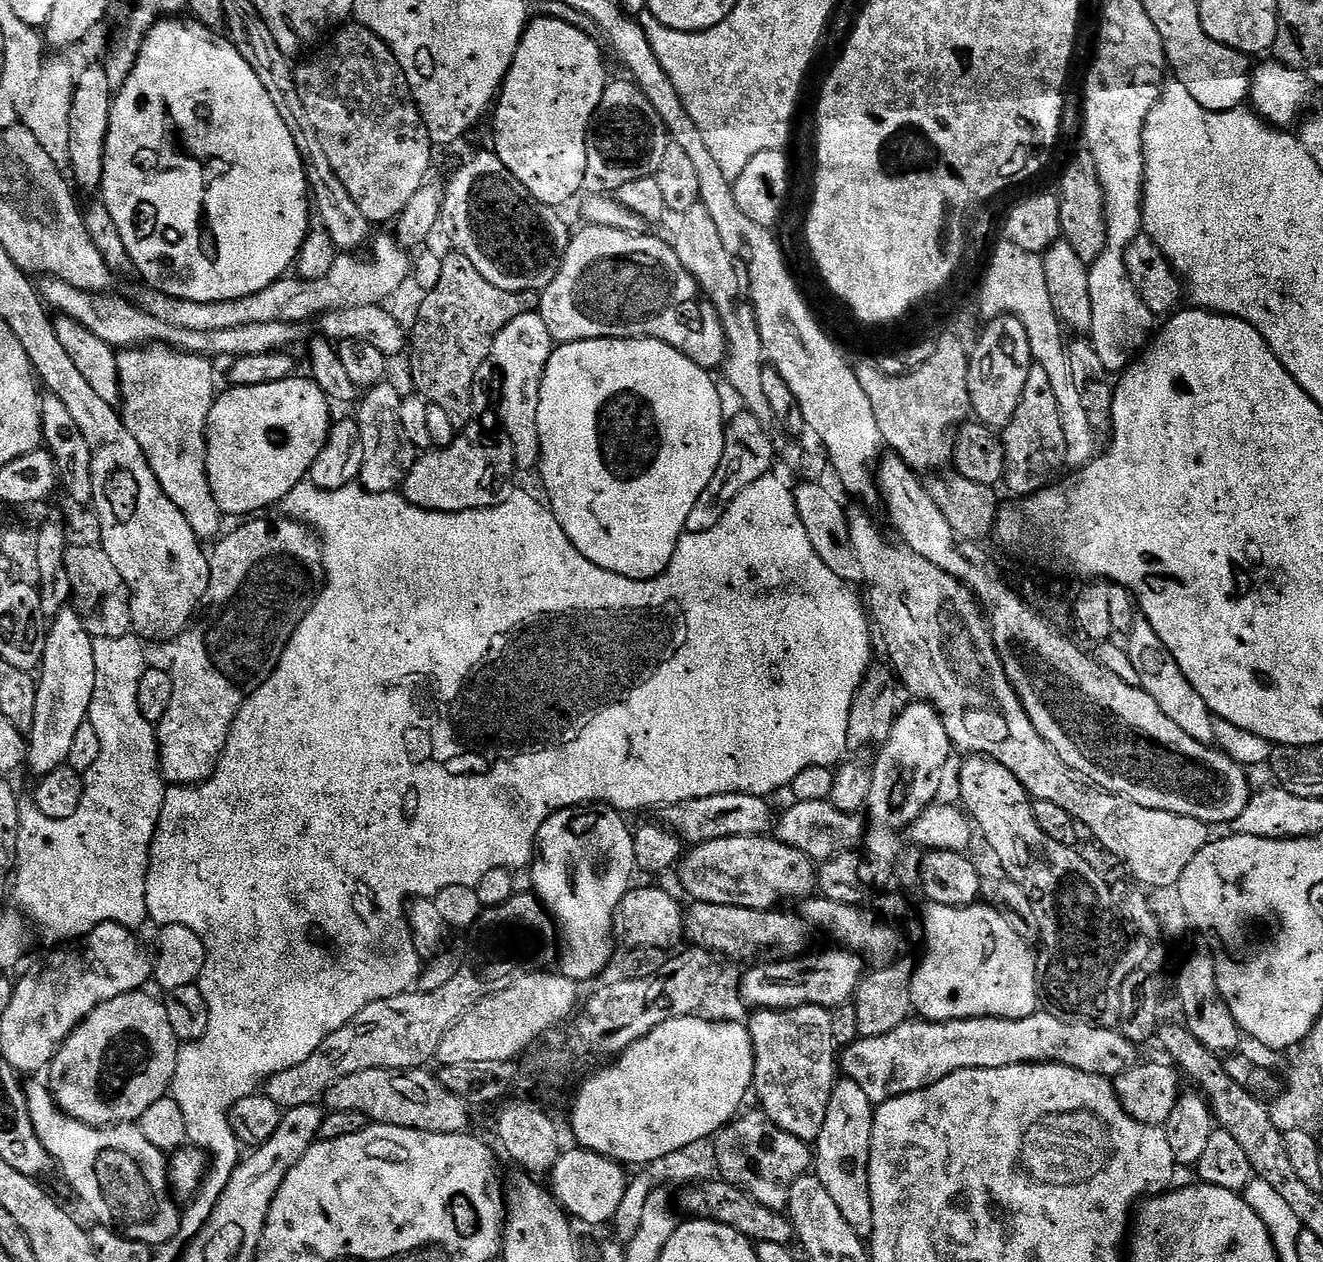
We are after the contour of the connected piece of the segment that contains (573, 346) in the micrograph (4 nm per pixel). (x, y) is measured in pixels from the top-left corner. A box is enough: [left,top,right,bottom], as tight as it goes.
[538,340,726,580]

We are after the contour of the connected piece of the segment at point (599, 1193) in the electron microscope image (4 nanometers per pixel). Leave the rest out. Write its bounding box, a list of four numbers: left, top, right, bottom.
[550,1146,630,1224]

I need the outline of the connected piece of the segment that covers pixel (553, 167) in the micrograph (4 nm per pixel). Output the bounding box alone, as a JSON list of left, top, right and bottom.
[494,16,610,206]

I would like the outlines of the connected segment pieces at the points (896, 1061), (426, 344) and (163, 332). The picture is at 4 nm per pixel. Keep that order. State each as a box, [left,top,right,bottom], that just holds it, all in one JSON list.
[[838,1010,1137,1105],[410,250,540,430],[38,276,304,358]]

